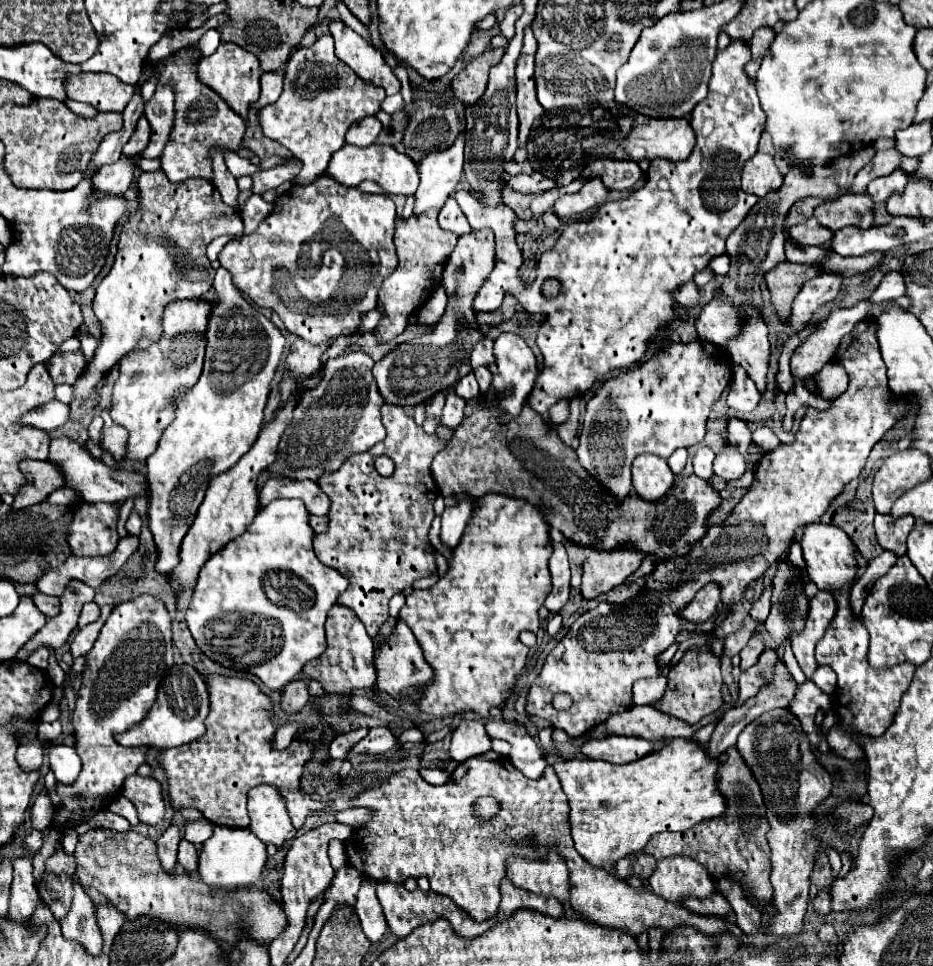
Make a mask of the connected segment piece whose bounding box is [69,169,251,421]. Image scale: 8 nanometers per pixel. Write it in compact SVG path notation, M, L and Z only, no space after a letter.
M161 169L139 175L139 207L123 223L115 263L99 283L93 299L93 313L99 319L103 339L85 373L73 385L73 401L69 403L71 421L81 421L99 405L99 387L125 355L147 349L161 337L163 309L169 303L201 299L211 289L215 271L211 269L205 249L219 235L243 233L241 207L249 197L249 191L241 191L239 207L229 207L209 181L191 179L171 183Z

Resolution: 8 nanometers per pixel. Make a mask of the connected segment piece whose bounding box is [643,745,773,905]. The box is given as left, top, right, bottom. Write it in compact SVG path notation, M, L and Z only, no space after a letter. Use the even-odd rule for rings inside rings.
M735 745L727 749L725 755L727 759L721 761L723 769L719 769L719 791L727 801L727 813L723 813L723 817L701 821L699 825L681 833L671 833L671 831L657 833L655 837L651 837L651 841L647 843L647 849L643 851L647 855L653 855L655 859L685 855L695 861L701 861L701 865L711 873L713 879L731 877L743 887L749 887L757 903L769 905L773 897L773 887L769 883L771 849L765 839L769 831L769 821L765 815L763 795L761 795L759 783L755 781L755 777L751 777L751 769L743 765L743 757L739 757L739 751L735 749ZM729 869L739 869L739 871L729 873Z

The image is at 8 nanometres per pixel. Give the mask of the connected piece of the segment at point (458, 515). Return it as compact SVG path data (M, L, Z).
M469 497L469 501L459 501L455 507L447 507L441 515L441 539L449 547L457 547L465 525L473 513L473 503L475 499Z

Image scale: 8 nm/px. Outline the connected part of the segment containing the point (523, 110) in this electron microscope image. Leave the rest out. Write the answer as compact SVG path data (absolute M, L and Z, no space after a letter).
M527 27L523 35L523 49L517 59L515 79L517 79L517 115L519 115L519 137L529 137L531 125L537 117L543 115L543 107L535 97L535 79L533 79L533 59L537 51L537 41L533 31Z

